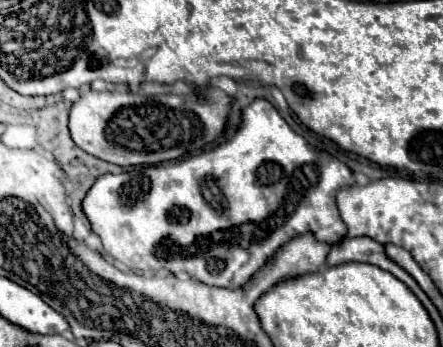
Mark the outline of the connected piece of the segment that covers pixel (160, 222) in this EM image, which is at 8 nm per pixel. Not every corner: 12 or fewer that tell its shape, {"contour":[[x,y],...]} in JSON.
{"contour":[[265,99],[81,209],[131,271],[239,289],[345,237],[351,169]]}

